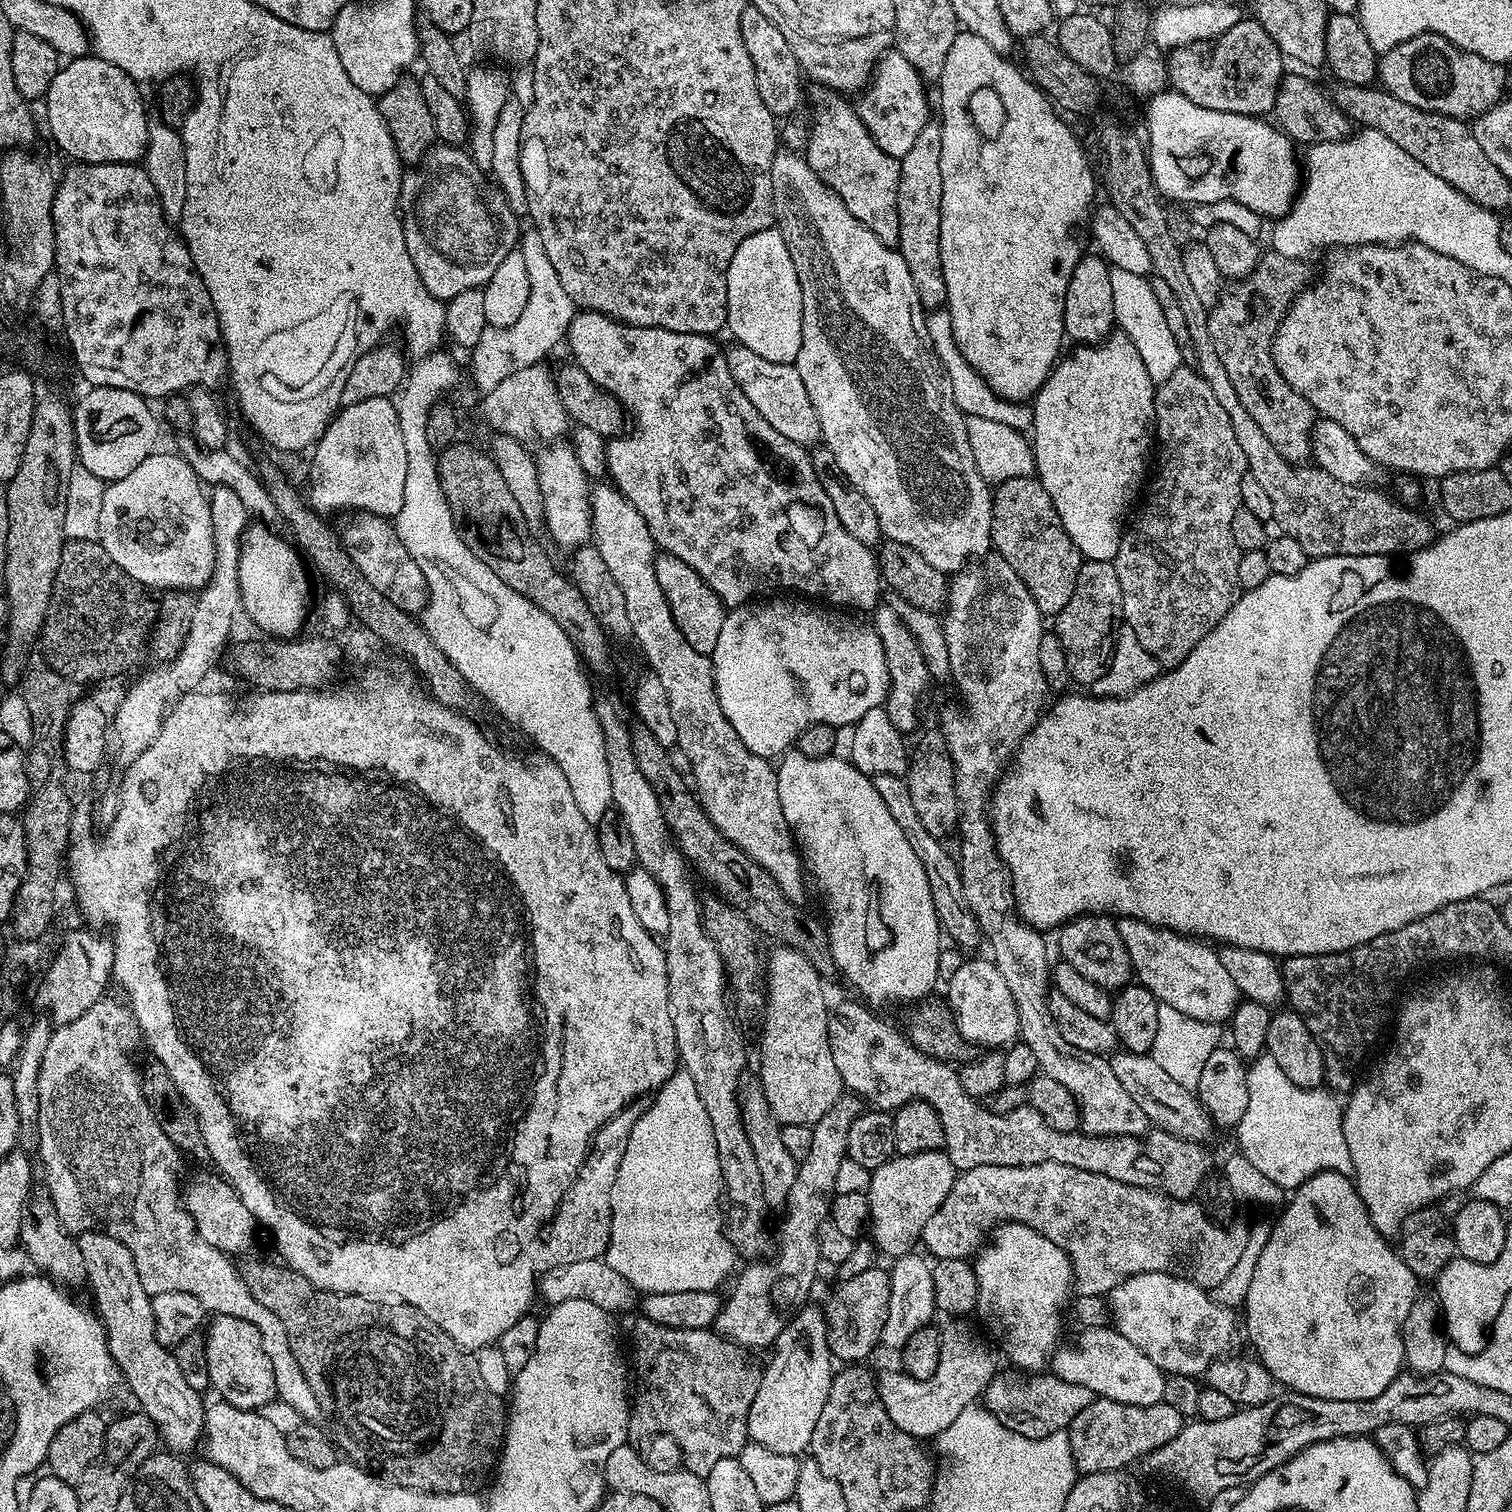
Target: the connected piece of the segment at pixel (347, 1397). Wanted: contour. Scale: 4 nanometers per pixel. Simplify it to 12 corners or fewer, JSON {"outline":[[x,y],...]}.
{"outline":[[245,1259],[339,1451],[476,1492],[506,1402],[422,1310]]}

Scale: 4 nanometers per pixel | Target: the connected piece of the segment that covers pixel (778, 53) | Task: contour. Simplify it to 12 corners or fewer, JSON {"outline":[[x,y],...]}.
{"outline":[[744,8],[742,42],[762,106],[798,111],[806,80],[788,32]]}

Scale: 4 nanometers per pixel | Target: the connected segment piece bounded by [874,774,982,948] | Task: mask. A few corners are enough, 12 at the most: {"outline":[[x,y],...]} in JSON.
{"outline":[[905,777],[874,780],[926,870],[943,935],[982,944],[955,855],[914,810]]}

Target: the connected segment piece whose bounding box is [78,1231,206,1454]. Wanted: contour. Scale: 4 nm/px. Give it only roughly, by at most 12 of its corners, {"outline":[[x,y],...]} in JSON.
{"outline":[[79,1233],[86,1284],[139,1411],[176,1454],[201,1443],[201,1393],[154,1334],[122,1242]]}

